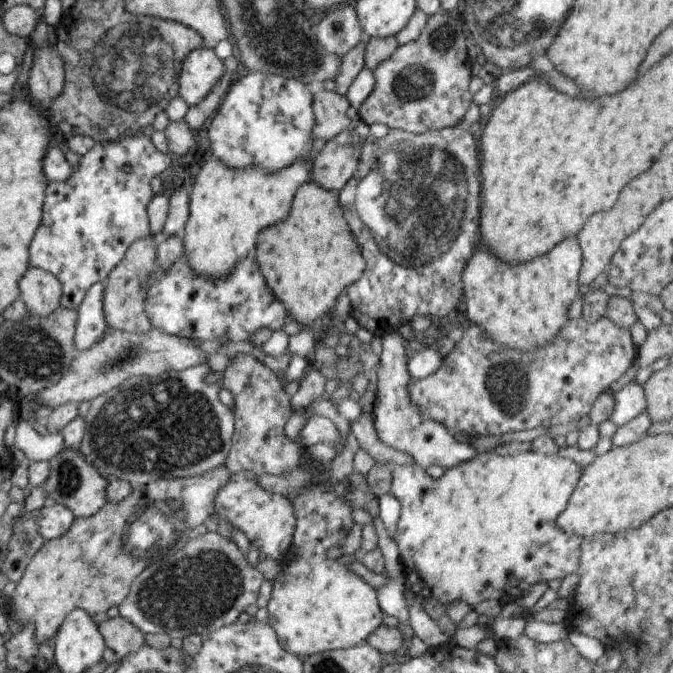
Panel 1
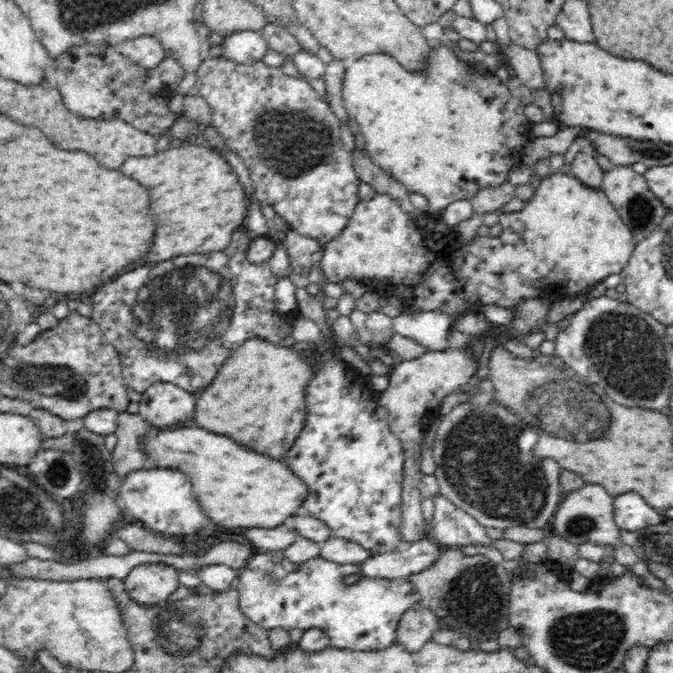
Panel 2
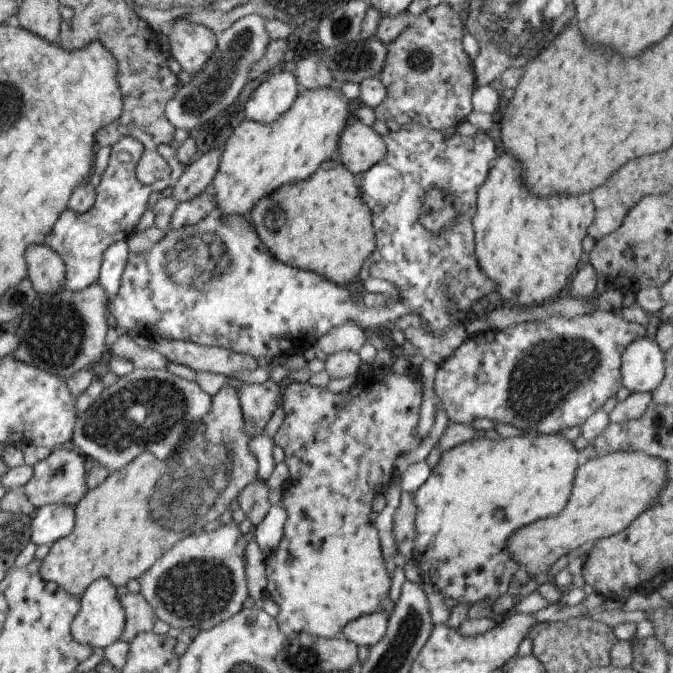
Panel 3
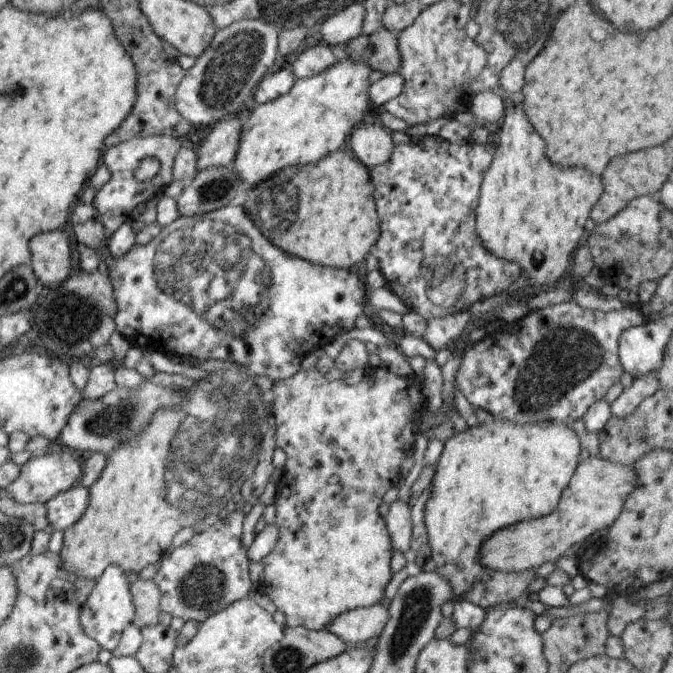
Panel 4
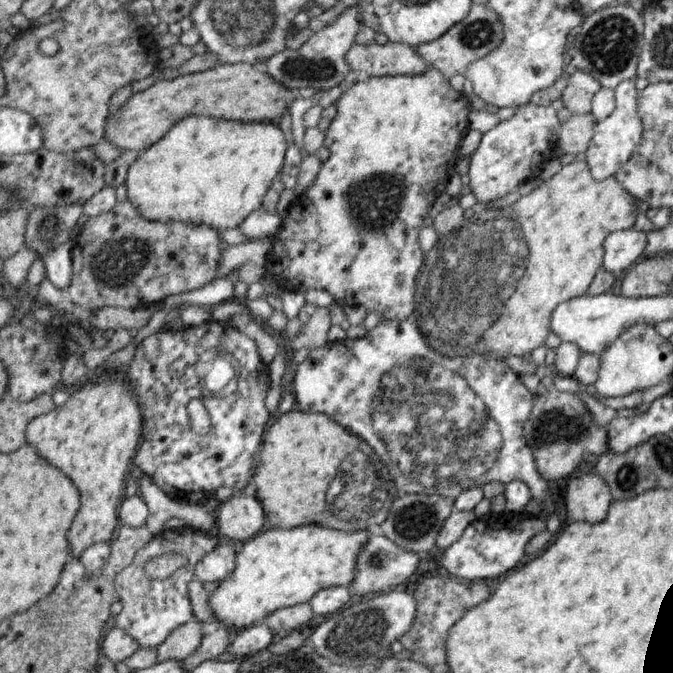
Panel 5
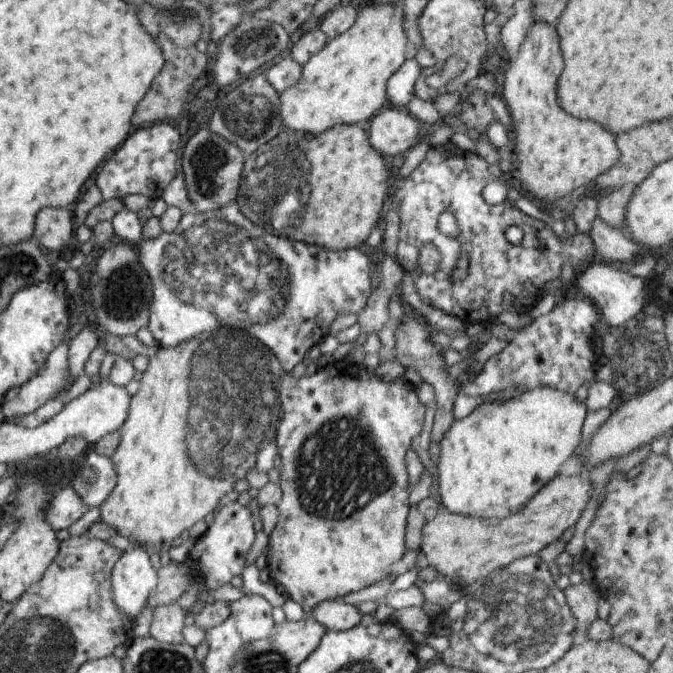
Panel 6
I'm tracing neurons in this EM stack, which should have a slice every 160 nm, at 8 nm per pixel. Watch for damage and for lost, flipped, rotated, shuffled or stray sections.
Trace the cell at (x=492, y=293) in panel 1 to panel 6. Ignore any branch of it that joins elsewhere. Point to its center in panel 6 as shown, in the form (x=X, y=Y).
(x=554, y=153)

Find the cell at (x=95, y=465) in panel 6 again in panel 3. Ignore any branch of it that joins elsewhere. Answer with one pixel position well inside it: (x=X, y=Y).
(x=53, y=522)

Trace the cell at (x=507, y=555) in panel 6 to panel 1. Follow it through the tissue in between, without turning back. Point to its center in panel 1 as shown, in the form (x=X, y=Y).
(x=619, y=491)

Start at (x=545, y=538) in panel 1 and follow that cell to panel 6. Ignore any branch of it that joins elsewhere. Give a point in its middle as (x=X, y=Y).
(x=491, y=464)

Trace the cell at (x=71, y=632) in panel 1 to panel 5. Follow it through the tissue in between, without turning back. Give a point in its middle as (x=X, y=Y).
(x=613, y=139)

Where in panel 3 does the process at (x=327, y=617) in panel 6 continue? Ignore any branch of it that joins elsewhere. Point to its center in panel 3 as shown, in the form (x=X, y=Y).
(x=369, y=630)

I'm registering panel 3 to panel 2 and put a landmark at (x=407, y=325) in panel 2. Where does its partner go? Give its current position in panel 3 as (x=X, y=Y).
(x=316, y=405)

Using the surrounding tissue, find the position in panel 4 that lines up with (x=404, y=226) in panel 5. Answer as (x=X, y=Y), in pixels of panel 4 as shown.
(x=299, y=461)

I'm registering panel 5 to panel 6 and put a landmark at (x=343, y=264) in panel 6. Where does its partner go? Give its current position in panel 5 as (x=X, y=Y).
(x=312, y=405)

